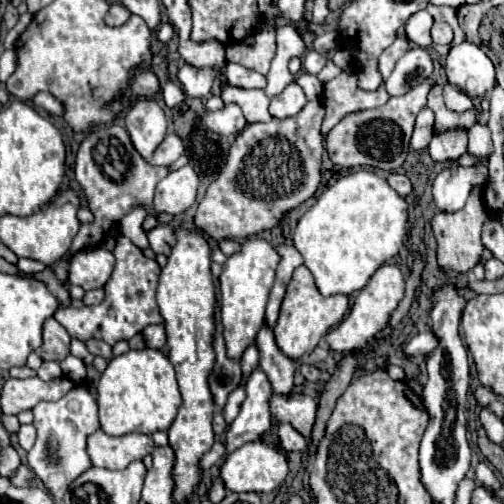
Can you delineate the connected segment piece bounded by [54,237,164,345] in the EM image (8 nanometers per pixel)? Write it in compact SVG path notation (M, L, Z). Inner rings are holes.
M120 237L116 241L114 257L116 257L116 265L114 265L114 271L112 271L108 283L104 285L106 299L100 305L80 307L80 309L76 309L76 307L60 307L54 313L54 319L74 339L88 341L88 339L94 337L94 339L106 341L108 345L114 345L114 343L118 343L122 339L124 341L132 339L136 333L140 333L148 325L164 321L160 317L156 302L156 289L161 272L158 263L154 259L148 259L146 255L142 255L142 251L128 237Z

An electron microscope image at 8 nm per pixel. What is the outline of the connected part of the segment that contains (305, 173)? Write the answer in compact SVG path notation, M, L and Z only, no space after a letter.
M310 101L294 117L274 117L268 123L246 125L230 145L218 177L206 189L206 195L196 209L194 225L216 241L246 239L278 227L288 211L308 201L320 185L320 161L324 155L320 125L324 113L320 101Z

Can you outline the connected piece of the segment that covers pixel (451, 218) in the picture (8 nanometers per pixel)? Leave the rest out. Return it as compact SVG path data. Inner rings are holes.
M474 187L464 209L456 211L456 213L438 213L432 219L432 233L438 243L438 249L436 249L438 265L444 273L446 271L466 273L466 271L474 269L474 265L478 265L478 261L482 259L482 253L484 253L480 233L482 233L482 225L486 219L488 219L488 215L486 215L486 211L482 211L482 189L480 187Z

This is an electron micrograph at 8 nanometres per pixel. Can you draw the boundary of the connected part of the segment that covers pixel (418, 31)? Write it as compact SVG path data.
M418 11L410 17L410 25L406 25L406 37L408 41L420 45L420 47L432 47L432 37L430 37L430 27L432 27L432 17L426 11Z

